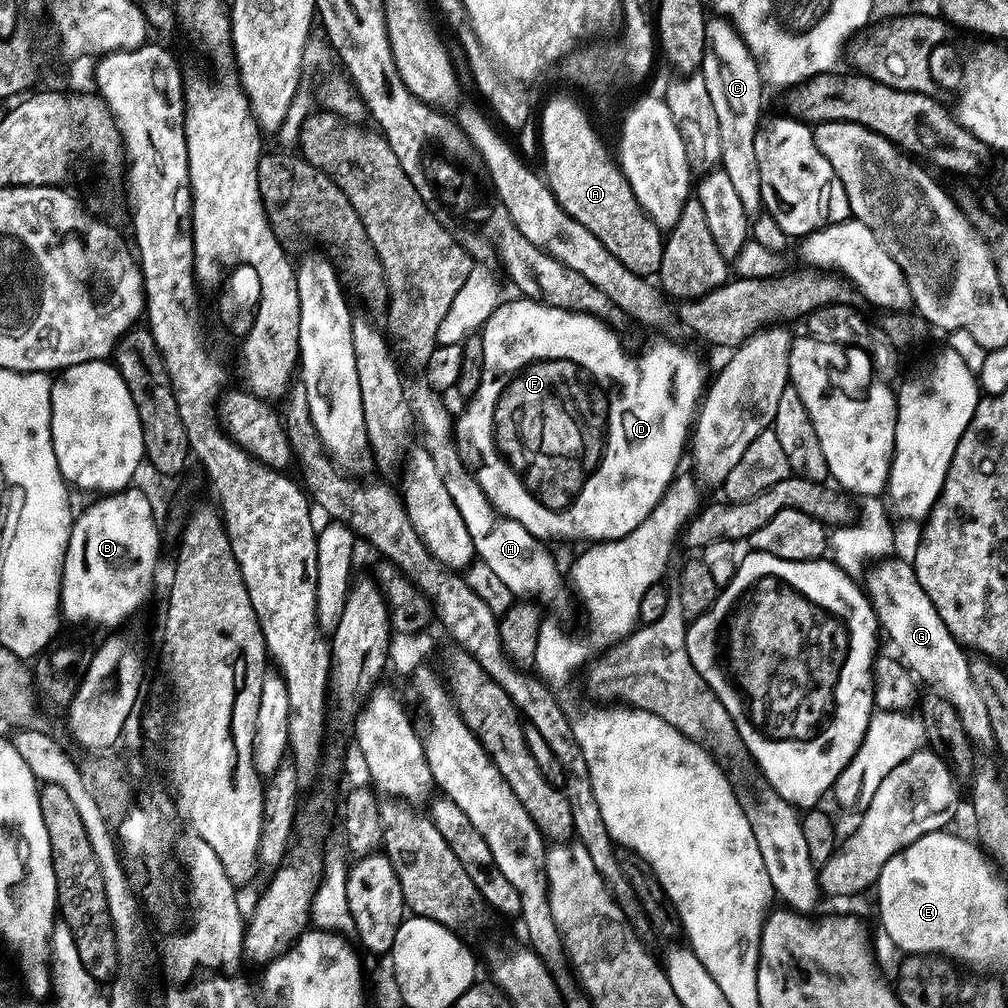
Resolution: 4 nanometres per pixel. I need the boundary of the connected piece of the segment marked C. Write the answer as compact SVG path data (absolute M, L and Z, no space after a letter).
M736 31L730 38L713 38L707 43L700 75L706 82L722 139L721 167L730 177L749 219L757 219L763 211L761 175L754 144L764 114L764 83L759 64Z

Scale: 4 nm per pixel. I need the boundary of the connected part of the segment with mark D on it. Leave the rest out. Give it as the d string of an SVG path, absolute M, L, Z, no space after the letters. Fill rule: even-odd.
M527 298L515 299L496 307L479 333L485 355L482 358L481 381L477 392L464 404L464 413L455 417L456 449L492 507L500 515L514 522L522 522L530 534L539 536L545 542L621 540L648 517L677 475L680 455L683 452L685 455L690 440L688 426L691 422L693 425L694 415L701 403L700 391L706 388L704 364L690 349L672 340L656 340L649 348L642 349L640 356L631 356L616 337L617 329L596 316L569 312L566 308L552 308ZM532 356L538 356L544 364L552 364L562 376L560 392L554 398L582 398L588 404L590 400L586 400L586 396L590 398L588 392L592 392L592 400L612 402L612 412L608 412L608 446L602 450L594 474L584 484L576 482L576 486L568 488L568 484L572 484L570 476L556 476L556 468L540 468L540 454L532 448L536 440L524 440L524 436L516 432L512 392L498 392L510 372Z

